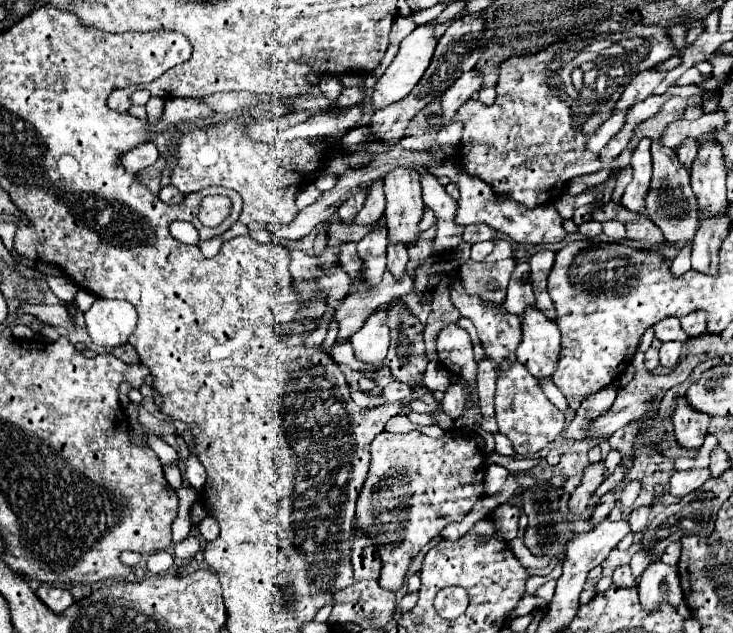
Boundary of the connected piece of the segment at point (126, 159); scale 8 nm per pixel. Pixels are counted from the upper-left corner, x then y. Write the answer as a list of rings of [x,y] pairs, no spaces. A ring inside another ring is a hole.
[[[145,142],[141,146],[135,146],[133,150],[129,150],[127,154],[121,156],[121,166],[129,172],[129,174],[139,174],[143,168],[151,166],[155,160],[159,158],[157,146],[153,142]]]

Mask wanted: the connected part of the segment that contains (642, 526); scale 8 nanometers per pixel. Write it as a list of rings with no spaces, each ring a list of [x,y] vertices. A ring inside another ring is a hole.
[[[641,506],[641,508],[635,508],[635,510],[627,516],[633,534],[637,534],[637,532],[641,532],[641,530],[647,530],[647,518],[649,518],[649,512],[651,512],[649,506]]]

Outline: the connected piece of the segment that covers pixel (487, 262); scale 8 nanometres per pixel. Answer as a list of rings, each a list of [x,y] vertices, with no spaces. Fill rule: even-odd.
[[[495,240],[493,252],[481,262],[469,260],[459,266],[459,276],[467,294],[475,294],[493,304],[503,304],[515,266],[517,262],[513,260],[511,246],[505,240]]]

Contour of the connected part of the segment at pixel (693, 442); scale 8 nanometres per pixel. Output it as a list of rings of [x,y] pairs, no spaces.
[[[681,396],[677,400],[677,404],[673,406],[673,414],[671,414],[673,426],[675,426],[675,436],[677,442],[683,448],[691,448],[697,450],[701,448],[705,434],[707,434],[707,426],[709,426],[709,416],[695,410],[685,396]]]

